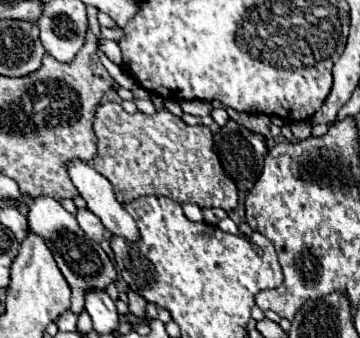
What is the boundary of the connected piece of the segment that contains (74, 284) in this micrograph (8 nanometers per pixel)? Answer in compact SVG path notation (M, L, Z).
M51 196L33 198L29 202L27 220L29 220L29 230L35 232L37 236L41 236L45 240L47 248L51 248L59 270L63 272L65 280L69 282L69 286L73 290L69 310L79 316L83 312L83 288L105 288L109 282L115 282L117 274L115 274L113 262L109 260L109 256L103 252L103 248L97 242L87 240L85 232L79 228L77 220L75 220L75 216L71 212L67 212L61 206L61 202Z

